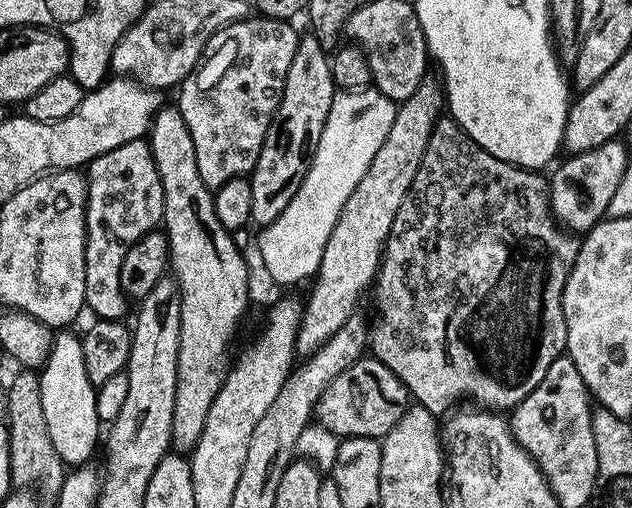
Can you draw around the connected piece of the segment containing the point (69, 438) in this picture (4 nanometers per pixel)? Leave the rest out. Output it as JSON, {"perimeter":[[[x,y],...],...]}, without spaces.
{"perimeter":[[[61,332],[54,337],[53,348],[49,351],[49,358],[39,375],[42,388],[43,411],[44,415],[47,416],[47,425],[51,434],[51,441],[53,441],[55,446],[55,452],[61,457],[66,467],[76,468],[86,465],[92,459],[89,457],[96,450],[99,450],[97,437],[100,434],[102,437],[103,423],[97,414],[97,391],[87,376],[87,368],[83,362],[83,348],[81,347],[80,337],[76,333],[74,335],[69,333],[73,332]]]}

